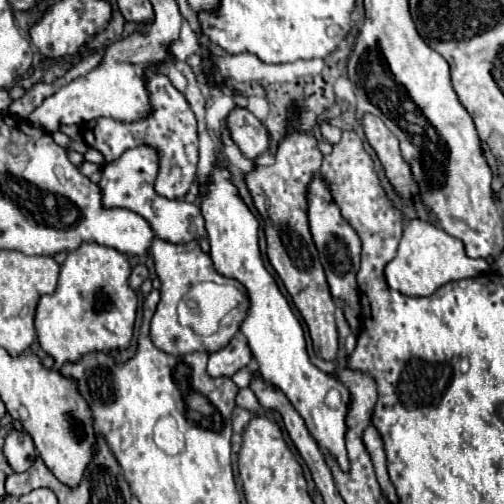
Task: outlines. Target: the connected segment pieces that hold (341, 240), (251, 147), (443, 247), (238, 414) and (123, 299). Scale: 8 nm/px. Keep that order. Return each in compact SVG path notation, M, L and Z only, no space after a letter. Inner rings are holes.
M317 175L309 185L309 225L311 235L319 251L321 265L327 275L327 283L331 289L331 295L335 299L341 299L345 303L345 319L351 327L351 333L359 333L359 291L357 291L357 269L359 269L359 255L361 255L361 239L355 233L355 229L341 217L339 207L335 205L331 191L327 189L325 181Z
M235 109L231 111L227 119L227 127L231 131L233 141L239 145L245 157L255 159L269 149L269 139L267 139L267 129L263 123L247 109Z
M411 219L405 225L397 255L385 267L389 287L395 291L401 291L403 295L411 295L411 297L431 295L449 281L465 279L465 277L479 277L481 273L487 273L487 271L489 271L489 263L485 259L467 257L461 239L421 219Z
M235 407L233 409L233 431L235 433L243 433L245 425L249 423L251 419L251 413L247 409L241 409L241 407Z
M85 243L79 249L71 251L61 265L57 289L53 295L43 295L37 303L35 311L35 331L41 349L55 359L51 369L59 369L67 361L77 361L81 355L89 351L113 351L125 349L133 337L133 325L137 317L137 295L129 287L131 265L123 253L111 247L103 247L97 243Z

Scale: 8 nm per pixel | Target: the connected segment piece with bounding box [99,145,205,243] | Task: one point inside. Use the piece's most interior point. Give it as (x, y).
(128, 182)

